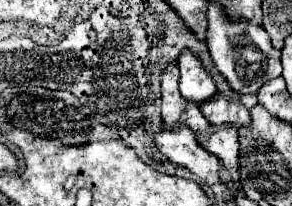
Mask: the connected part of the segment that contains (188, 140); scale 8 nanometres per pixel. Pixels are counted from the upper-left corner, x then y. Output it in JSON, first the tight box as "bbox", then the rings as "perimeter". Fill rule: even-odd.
{"bbox":[154,126,222,186],"perimeter":[[[162,126],[162,130],[154,134],[154,142],[172,164],[188,168],[192,174],[196,174],[202,182],[210,186],[222,184],[218,158],[206,152],[196,142],[196,136],[188,132],[188,128],[168,130],[166,126]]]}

